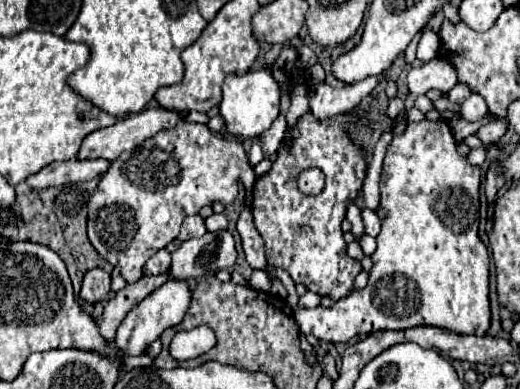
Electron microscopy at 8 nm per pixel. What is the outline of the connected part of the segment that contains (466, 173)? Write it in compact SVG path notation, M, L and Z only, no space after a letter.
M421 121L421 123L407 123L407 129L403 135L395 135L393 141L387 147L387 155L383 161L383 173L381 173L381 205L377 209L377 215L381 219L381 231L377 235L377 249L371 255L373 267L369 275L369 283L365 289L355 289L349 297L333 303L331 307L315 307L315 309L299 309L295 315L295 321L305 335L315 335L321 341L329 343L345 343L353 339L355 335L367 335L371 331L379 329L409 329L415 325L431 325L449 329L459 335L485 335L491 325L491 307L489 307L489 251L485 243L479 239L479 183L481 183L481 169L475 165L469 165L459 153L457 153L457 141L445 121Z

